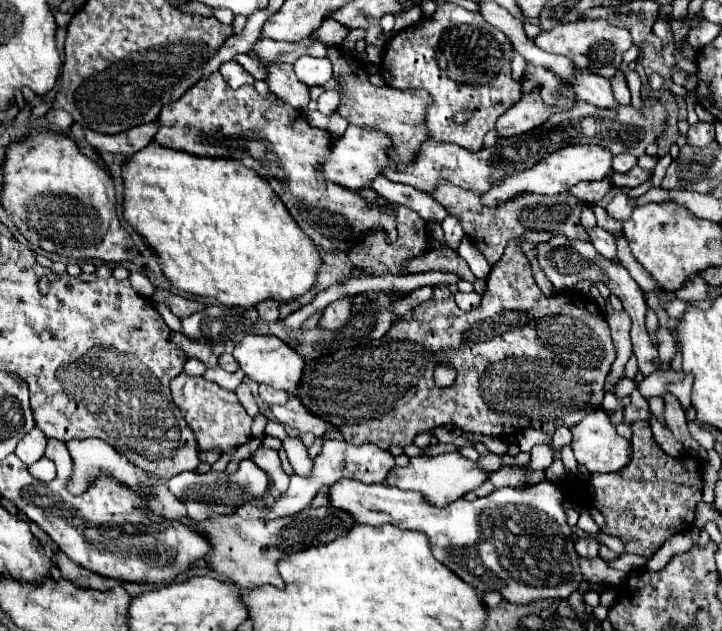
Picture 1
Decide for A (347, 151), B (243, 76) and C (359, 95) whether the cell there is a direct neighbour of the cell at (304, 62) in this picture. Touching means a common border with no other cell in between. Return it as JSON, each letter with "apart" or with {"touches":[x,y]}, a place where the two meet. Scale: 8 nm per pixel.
{"A":"apart","B":"apart","C":{"touches":[331,65]}}

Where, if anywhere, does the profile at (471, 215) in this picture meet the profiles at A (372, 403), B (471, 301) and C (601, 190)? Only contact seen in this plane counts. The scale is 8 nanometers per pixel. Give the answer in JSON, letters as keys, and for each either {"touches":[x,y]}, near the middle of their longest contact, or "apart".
{"A":{"touches":[530,266]},"B":"apart","C":{"touches":[576,197]}}

